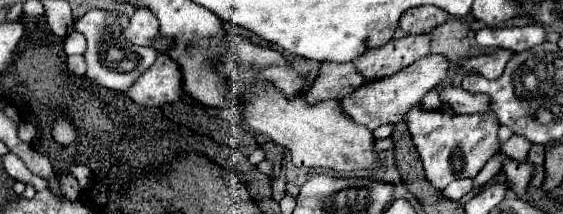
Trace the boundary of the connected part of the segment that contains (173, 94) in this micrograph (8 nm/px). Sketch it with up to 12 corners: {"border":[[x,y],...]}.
{"border":[[158,55],[128,97],[164,105],[182,95],[180,67]]}

